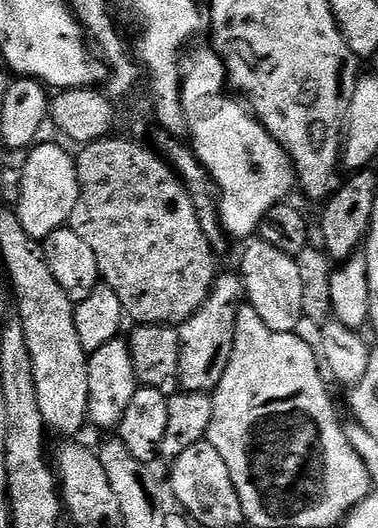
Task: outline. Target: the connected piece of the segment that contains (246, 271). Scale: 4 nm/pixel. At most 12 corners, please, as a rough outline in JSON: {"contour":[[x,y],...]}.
{"contour":[[252,241],[240,259],[247,302],[270,329],[304,319],[295,258]]}

